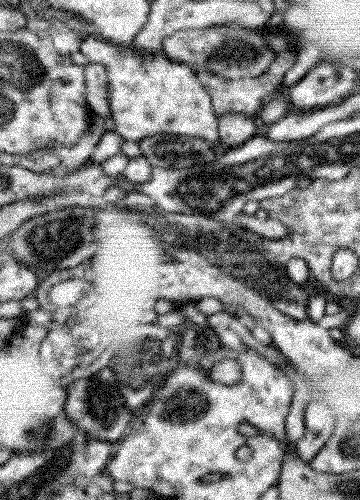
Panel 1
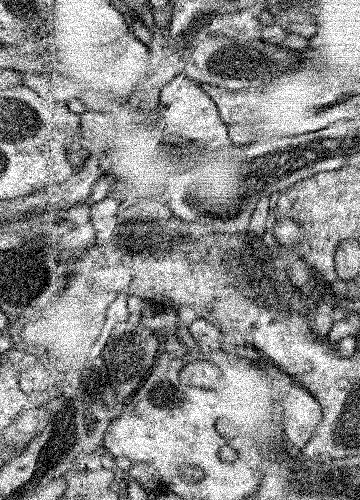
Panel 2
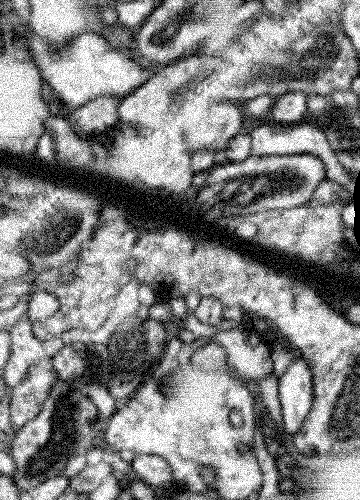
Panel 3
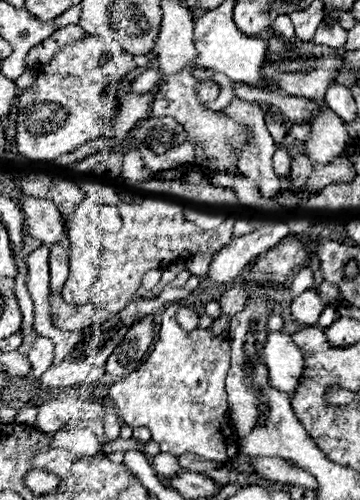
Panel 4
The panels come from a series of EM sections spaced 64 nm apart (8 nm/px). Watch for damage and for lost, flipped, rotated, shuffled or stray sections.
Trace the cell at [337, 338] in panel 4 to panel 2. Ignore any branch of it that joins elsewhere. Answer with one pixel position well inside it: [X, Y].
[347, 347]

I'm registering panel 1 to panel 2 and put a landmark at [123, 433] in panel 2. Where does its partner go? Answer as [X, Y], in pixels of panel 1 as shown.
[127, 455]

